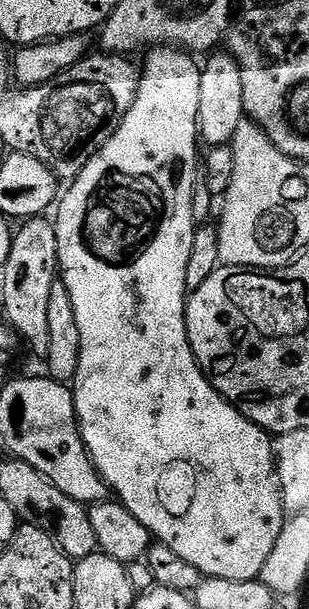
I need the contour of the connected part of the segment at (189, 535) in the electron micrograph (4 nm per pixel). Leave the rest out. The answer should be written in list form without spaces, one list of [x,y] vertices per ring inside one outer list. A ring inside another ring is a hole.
[[[155,46],[145,56],[146,69],[143,67],[138,77],[138,93],[132,102],[132,110],[124,114],[124,122],[120,122],[116,134],[104,142],[102,149],[67,187],[70,189],[61,193],[56,204],[58,220],[54,229],[58,239],[60,283],[68,290],[68,298],[72,298],[76,327],[80,329],[80,366],[72,381],[74,413],[78,415],[78,428],[82,431],[88,454],[117,503],[136,514],[157,543],[176,550],[176,554],[180,554],[184,562],[192,562],[203,577],[240,583],[258,580],[264,570],[264,562],[268,562],[268,554],[272,554],[272,546],[276,546],[276,538],[280,538],[282,525],[288,519],[282,506],[282,490],[278,487],[274,440],[270,433],[238,413],[237,407],[211,386],[209,378],[198,365],[186,333],[186,271],[188,258],[192,258],[192,238],[196,227],[192,214],[192,190],[200,172],[198,111],[202,69],[197,63],[194,65],[195,57],[191,53],[173,46]]]

